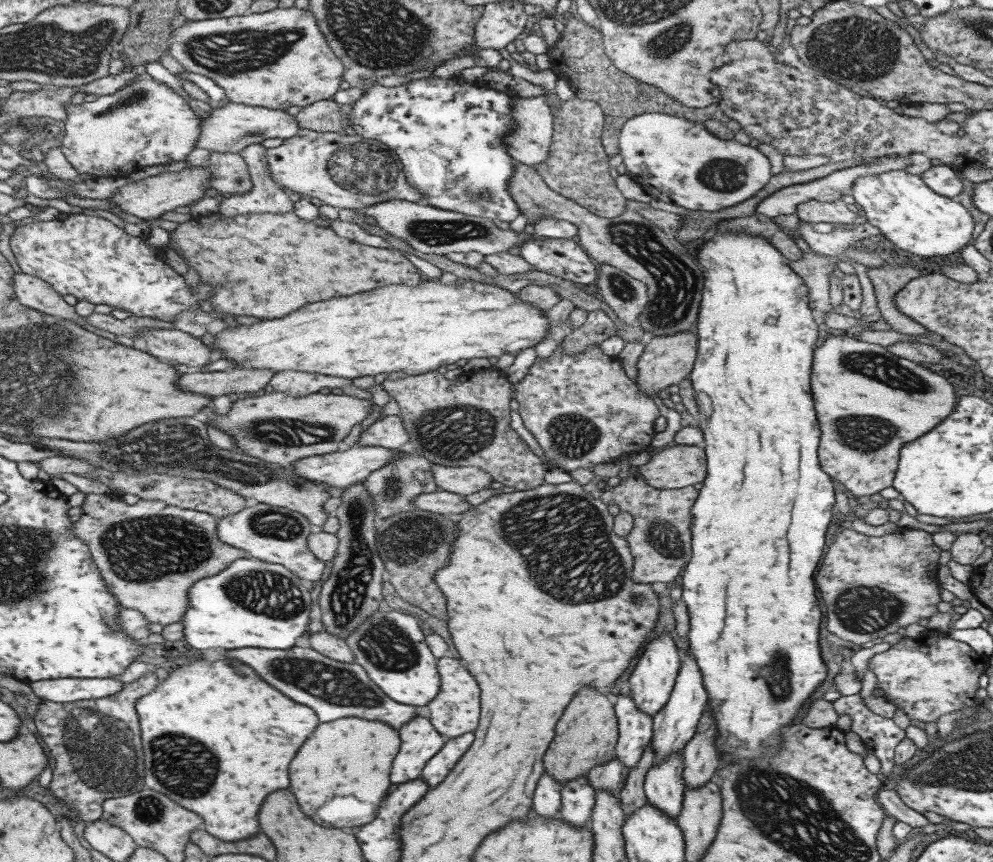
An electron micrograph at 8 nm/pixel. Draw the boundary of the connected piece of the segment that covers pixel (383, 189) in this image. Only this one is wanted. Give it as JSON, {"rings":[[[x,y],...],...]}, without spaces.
{"rings":[[[301,129],[295,136],[283,139],[279,146],[266,147],[264,155],[272,181],[286,192],[294,197],[317,198],[336,210],[360,209],[388,200],[423,202],[422,196],[404,179],[395,153],[377,140]]]}

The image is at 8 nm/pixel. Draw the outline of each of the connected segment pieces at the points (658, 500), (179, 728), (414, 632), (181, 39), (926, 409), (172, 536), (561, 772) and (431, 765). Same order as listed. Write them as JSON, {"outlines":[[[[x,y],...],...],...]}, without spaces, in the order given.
{"outlines":[[[[631,475],[626,480],[615,484],[611,482],[609,490],[597,488],[597,498],[605,506],[615,505],[621,512],[627,512],[632,516],[633,527],[624,540],[627,542],[632,556],[631,580],[637,584],[652,584],[653,582],[668,583],[683,570],[690,557],[690,510],[698,496],[698,491],[692,486],[676,488],[672,490],[657,490],[651,488],[641,477]]],[[[197,658],[175,666],[148,694],[136,704],[141,712],[141,740],[145,740],[145,786],[177,800],[183,808],[193,808],[203,818],[204,831],[219,840],[235,842],[257,834],[255,812],[269,792],[289,784],[287,764],[317,726],[313,710],[291,702],[269,688],[249,666],[231,658]]],[[[399,610],[375,611],[344,641],[350,648],[355,664],[391,699],[399,704],[425,706],[437,693],[440,678],[436,658],[430,653],[421,633],[422,624],[417,617]]],[[[276,8],[260,14],[246,13],[231,18],[191,20],[175,28],[168,40],[169,57],[172,57],[193,74],[201,74],[213,80],[224,90],[229,102],[285,111],[289,106],[305,105],[318,100],[331,99],[339,89],[343,65],[319,33],[319,27],[309,10]]],[[[846,336],[828,337],[824,342],[813,348],[812,356],[813,360],[811,362],[813,362],[813,366],[811,366],[811,380],[809,380],[809,384],[811,384],[811,398],[813,398],[813,404],[815,404],[815,414],[817,414],[819,432],[821,432],[817,447],[819,467],[821,467],[825,475],[829,476],[831,481],[835,480],[835,482],[844,485],[856,498],[869,498],[872,495],[878,495],[878,492],[883,490],[883,488],[891,487],[897,470],[898,450],[901,448],[901,445],[915,440],[915,438],[925,434],[925,432],[929,432],[953,410],[957,398],[953,392],[953,387],[950,383],[947,383],[945,377],[937,375],[935,371],[929,369],[929,366],[923,367],[919,363],[899,358],[892,352],[889,352],[885,347],[859,341],[858,338],[849,338]]],[[[88,494],[81,508],[83,514],[74,522],[75,537],[89,545],[108,589],[119,603],[140,612],[151,624],[166,625],[181,620],[189,606],[189,586],[243,558],[241,549],[229,548],[217,539],[216,519],[205,512],[177,508],[157,500],[140,499],[133,505],[125,504],[108,494]]],[[[581,688],[577,696],[573,696],[565,706],[561,718],[555,724],[555,738],[543,756],[545,772],[563,786],[568,780],[585,775],[591,767],[603,764],[613,757],[617,737],[614,708],[605,694],[597,692],[595,688]]],[[[465,732],[465,734],[457,736],[457,738],[445,739],[436,754],[423,765],[420,774],[421,778],[429,786],[439,784],[449,774],[453,765],[459,760],[459,756],[469,748],[471,742],[473,742],[471,732]]]]}

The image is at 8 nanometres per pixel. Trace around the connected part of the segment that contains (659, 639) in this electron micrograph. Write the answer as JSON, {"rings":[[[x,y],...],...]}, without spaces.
{"rings":[[[667,631],[660,632],[656,638],[650,642],[647,641],[641,647],[641,654],[629,676],[629,695],[631,695],[637,710],[651,718],[658,710],[661,710],[669,698],[679,667],[679,654],[677,654],[673,639]]]}

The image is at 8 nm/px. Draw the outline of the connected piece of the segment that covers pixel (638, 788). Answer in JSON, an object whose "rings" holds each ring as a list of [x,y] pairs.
{"rings":[[[648,745],[643,749],[638,763],[627,773],[623,787],[617,792],[625,816],[636,808],[641,808],[646,802],[642,782],[648,768],[654,764],[654,755],[651,746]]]}

